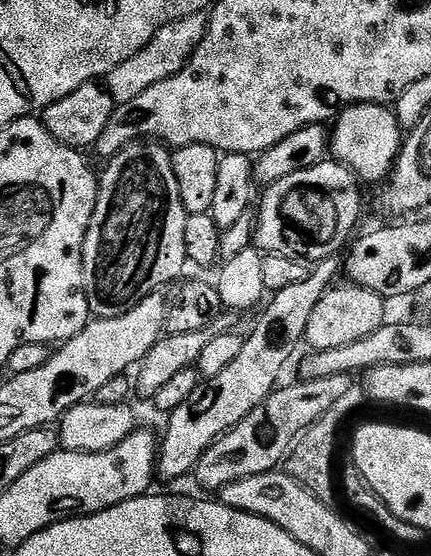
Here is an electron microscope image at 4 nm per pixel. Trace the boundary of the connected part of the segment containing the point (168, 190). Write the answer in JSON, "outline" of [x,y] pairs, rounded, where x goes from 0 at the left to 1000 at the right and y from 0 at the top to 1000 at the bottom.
{"outline":[[[357,252],[318,254],[311,261],[295,261],[271,277],[246,291],[248,306],[230,318],[230,356],[225,372],[216,379],[216,394],[206,401],[206,415],[197,423],[193,439],[193,507],[202,518],[202,543],[213,565],[223,572],[269,570],[290,567],[318,545],[327,545],[341,534],[367,529],[376,513],[387,513],[394,505],[406,505],[425,491],[425,482],[436,482],[439,471],[429,451],[429,401],[439,388],[434,374],[420,365],[420,344],[411,344],[411,315],[401,315],[397,299],[399,270],[390,263]]]}

